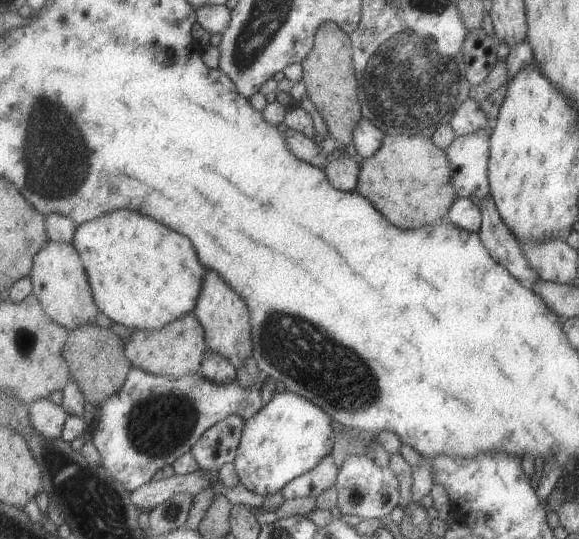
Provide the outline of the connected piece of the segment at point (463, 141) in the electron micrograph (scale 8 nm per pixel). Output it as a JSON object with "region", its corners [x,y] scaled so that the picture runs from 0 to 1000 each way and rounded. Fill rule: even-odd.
{"region":[[[826,243],[788,252],[770,273],[777,336],[788,367],[836,369],[845,362],[841,302],[845,293],[845,247]]]}

